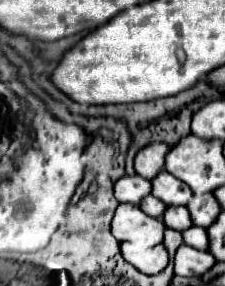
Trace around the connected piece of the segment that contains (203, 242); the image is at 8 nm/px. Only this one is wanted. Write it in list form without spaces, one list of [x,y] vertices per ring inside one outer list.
[[[189,227],[183,233],[183,241],[195,249],[207,249],[209,247],[209,239],[207,239],[207,231],[201,227]]]

